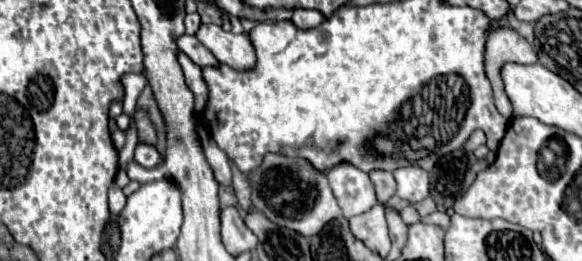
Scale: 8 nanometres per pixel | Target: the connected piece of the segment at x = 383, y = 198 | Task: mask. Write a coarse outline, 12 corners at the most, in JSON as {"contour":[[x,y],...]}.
{"contour":[[389,171],[369,173],[377,201],[387,203],[395,195],[395,179]]}

